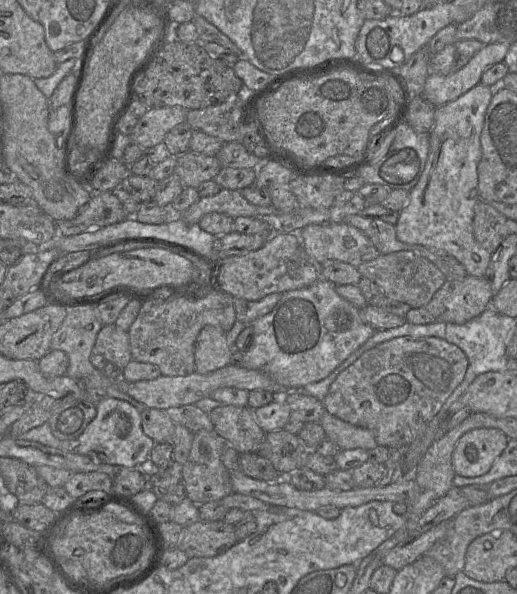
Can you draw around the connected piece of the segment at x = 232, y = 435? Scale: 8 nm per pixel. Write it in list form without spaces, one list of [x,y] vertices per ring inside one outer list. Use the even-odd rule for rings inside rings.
[[[222,405],[208,414],[214,426],[214,432],[227,440],[239,454],[258,452],[266,432],[258,425],[254,411],[248,406]]]

